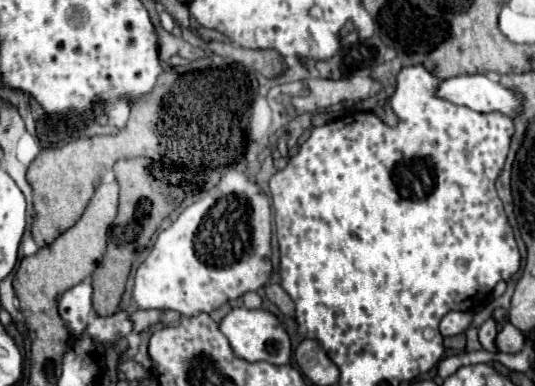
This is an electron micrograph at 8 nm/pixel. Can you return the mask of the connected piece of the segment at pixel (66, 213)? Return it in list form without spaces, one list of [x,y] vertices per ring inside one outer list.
[[[154,91],[148,93],[140,103],[134,105],[130,119],[124,129],[116,135],[96,135],[80,137],[62,147],[48,147],[38,153],[38,157],[28,167],[28,181],[34,189],[34,221],[32,221],[32,239],[38,247],[54,243],[62,231],[70,229],[86,209],[88,201],[94,195],[94,189],[108,169],[114,167],[118,159],[128,157],[150,157],[160,161],[160,123],[162,109],[154,101]]]

